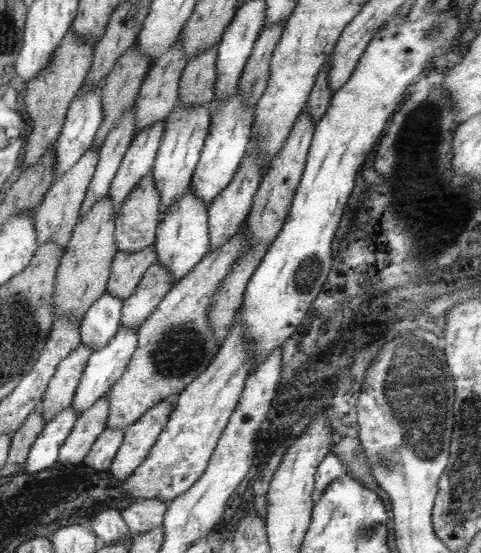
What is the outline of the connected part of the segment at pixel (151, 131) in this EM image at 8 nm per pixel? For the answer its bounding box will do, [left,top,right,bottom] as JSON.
[108,121,165,216]

